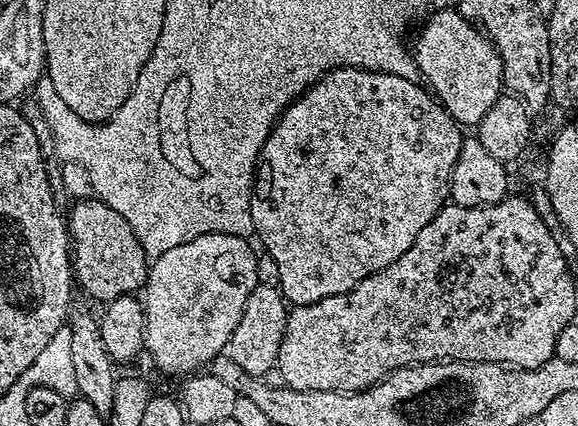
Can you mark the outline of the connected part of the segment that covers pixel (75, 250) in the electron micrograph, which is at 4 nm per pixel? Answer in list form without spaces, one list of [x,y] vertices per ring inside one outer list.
[[[97,197],[79,199],[68,211],[68,234],[72,252],[72,275],[86,295],[109,301],[121,295],[134,295],[146,286],[148,256],[137,230],[123,212]]]

